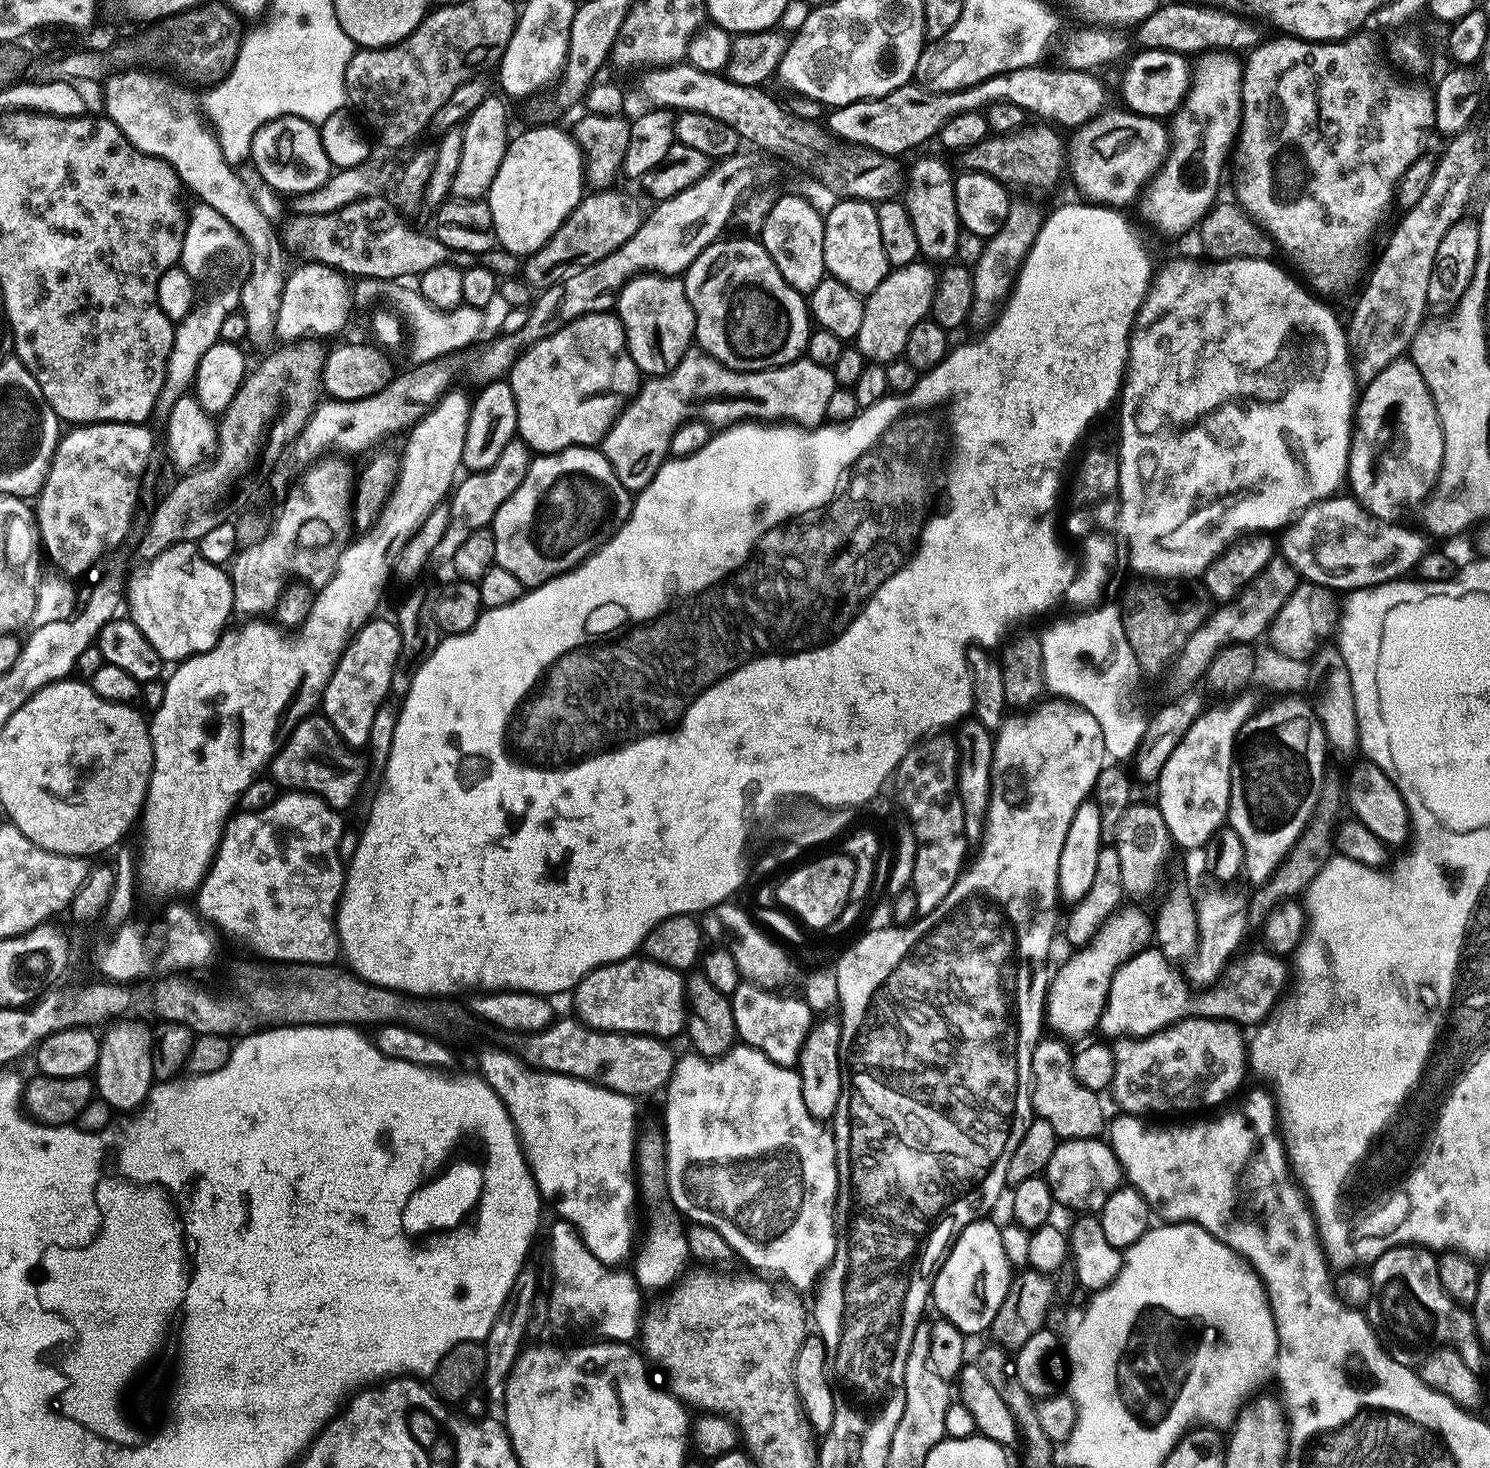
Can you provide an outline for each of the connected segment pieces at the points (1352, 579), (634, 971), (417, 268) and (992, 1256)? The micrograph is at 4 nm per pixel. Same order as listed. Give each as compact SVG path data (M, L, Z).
M1337 494L1329 496L1327 500L1319 500L1299 513L1292 523L1279 533L1278 552L1283 559L1292 563L1297 577L1303 578L1309 584L1321 584L1324 588L1347 594L1358 588L1373 588L1407 577L1420 563L1426 551L1424 540L1418 533L1411 532L1402 525L1403 523L1383 520L1370 514L1351 495Z
M643 955L627 956L625 960L619 960L613 964L603 964L601 968L595 968L582 977L574 989L576 996L576 1012L580 1023L588 1025L589 1028L597 1028L600 1032L634 1032L638 1036L654 1036L657 1038L669 1038L685 1031L686 1028L686 1003L685 1003L685 977L675 968L669 968L658 961L645 958Z
M382 194L364 196L352 203L348 203L342 209L342 216L339 213L291 213L289 220L282 224L282 239L285 252L294 255L298 254L304 260L311 260L315 263L330 265L337 271L345 275L359 279L376 280L400 280L410 274L419 276L426 270L433 269L434 266L452 264L460 271L473 268L476 264L481 264L484 269L490 270L499 279L509 279L515 277L520 270L520 260L510 254L502 247L495 247L489 251L475 253L472 251L454 251L446 246L434 234L424 234L410 228L405 222L405 217L396 207L395 203L388 197L382 197Z
M981 1218L970 1222L962 1231L957 1232L946 1255L941 1259L936 1275L932 1277L931 1303L936 1304L936 1308L941 1317L964 1333L965 1337L972 1338L979 1332L987 1333L994 1322L994 1314L998 1314L1002 1302L1006 1302L1006 1294L1012 1285L1014 1269L1011 1262L1006 1258L1006 1249L1002 1247L1001 1225L995 1224L992 1218Z

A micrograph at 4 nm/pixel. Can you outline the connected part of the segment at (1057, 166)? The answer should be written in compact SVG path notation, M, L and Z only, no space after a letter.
M1032 123L1015 132L989 134L976 146L959 153L958 160L964 163L967 171L990 174L1006 186L1021 184L1024 188L1052 188L1066 172L1066 144L1063 139L1060 141L1061 133L1051 123Z

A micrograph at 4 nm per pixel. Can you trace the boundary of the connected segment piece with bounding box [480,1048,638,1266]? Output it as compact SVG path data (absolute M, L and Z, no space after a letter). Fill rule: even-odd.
M488 1048L481 1054L480 1072L484 1075L485 1082L488 1083L485 1085L491 1092L498 1094L498 1098L506 1106L508 1117L511 1118L512 1125L516 1127L516 1136L520 1139L520 1148L524 1151L524 1157L532 1172L536 1188L547 1203L548 1200L552 1203L553 1210L557 1212L555 1215L561 1220L568 1221L580 1233L582 1242L588 1247L590 1254L594 1254L594 1258L598 1258L603 1264L614 1266L619 1262L624 1262L620 1260L626 1259L627 1256L629 1259L634 1248L634 1240L632 1244L632 1206L634 1198L636 1199L638 1194L638 1184L634 1179L634 1143L638 1136L638 1127L636 1128L637 1101L633 1097L624 1096L621 1092L592 1084L588 1080L579 1080L573 1076L563 1076L557 1072L542 1072L539 1068L531 1068L519 1056L508 1050L503 1052L500 1048Z

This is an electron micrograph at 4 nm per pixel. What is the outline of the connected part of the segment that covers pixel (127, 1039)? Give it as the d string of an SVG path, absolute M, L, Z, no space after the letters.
M119 1020L112 1022L117 1024L109 1023L100 1036L100 1057L94 1069L94 1088L99 1099L107 1102L113 1110L128 1112L144 1103L154 1083L152 1075L154 1032L136 1020Z

